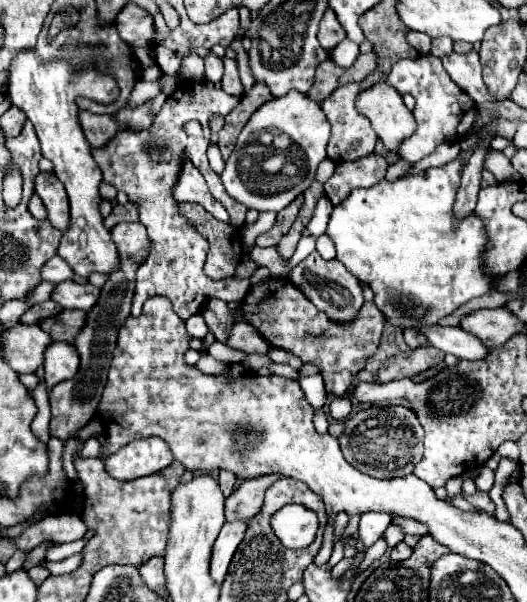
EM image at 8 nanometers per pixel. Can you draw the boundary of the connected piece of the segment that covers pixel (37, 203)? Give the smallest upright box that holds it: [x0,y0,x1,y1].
[28,194,48,220]

